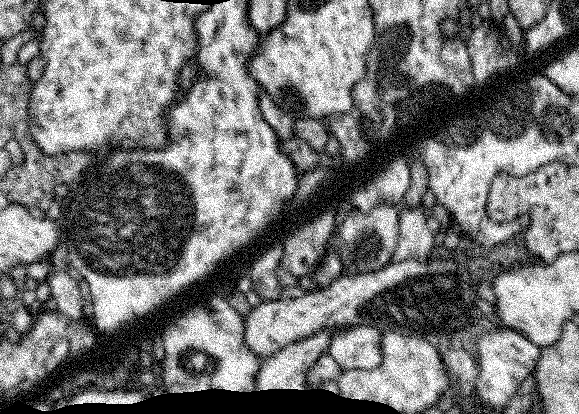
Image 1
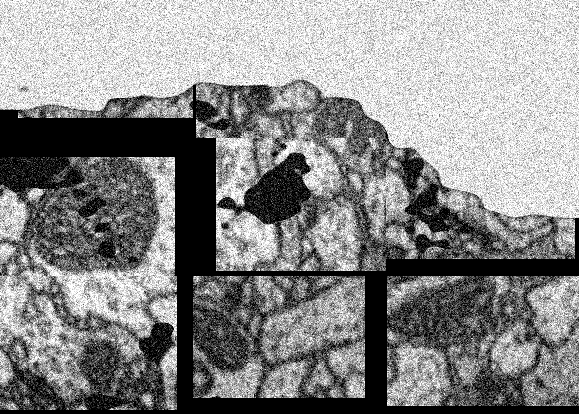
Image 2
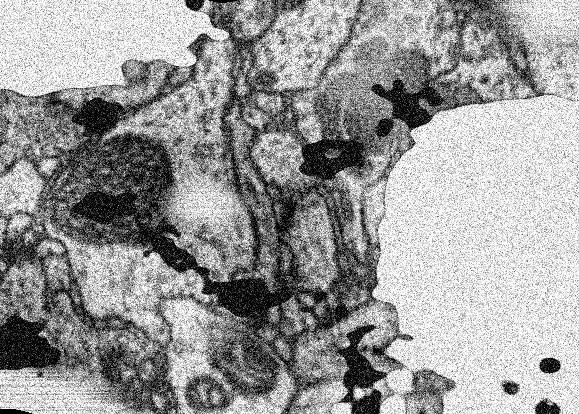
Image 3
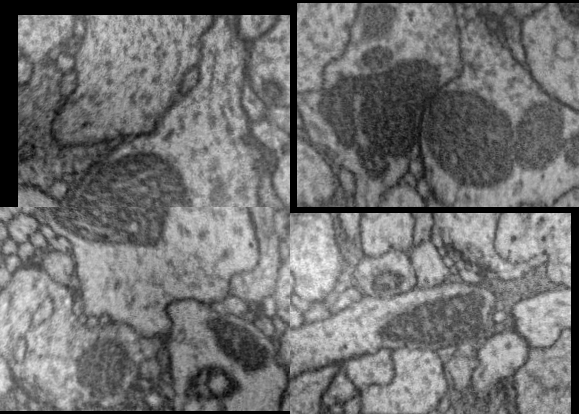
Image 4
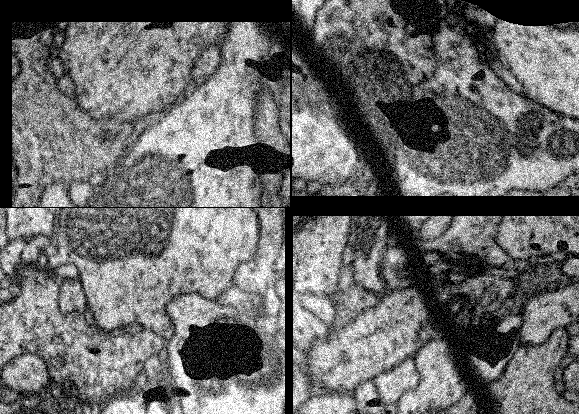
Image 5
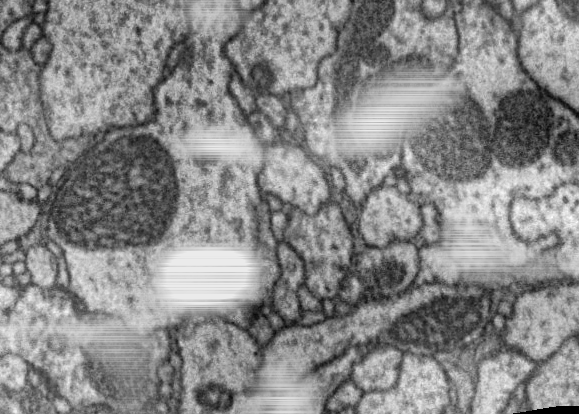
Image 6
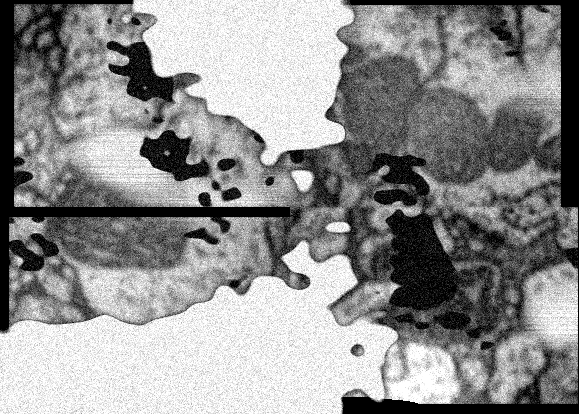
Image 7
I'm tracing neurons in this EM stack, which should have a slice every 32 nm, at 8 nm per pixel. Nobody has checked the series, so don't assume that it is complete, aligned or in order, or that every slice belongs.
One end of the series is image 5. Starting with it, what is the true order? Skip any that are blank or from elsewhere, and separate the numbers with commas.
5, 3, 2, 4, 7, 1, 6

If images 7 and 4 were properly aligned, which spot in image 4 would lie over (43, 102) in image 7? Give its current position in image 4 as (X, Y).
(45, 118)

